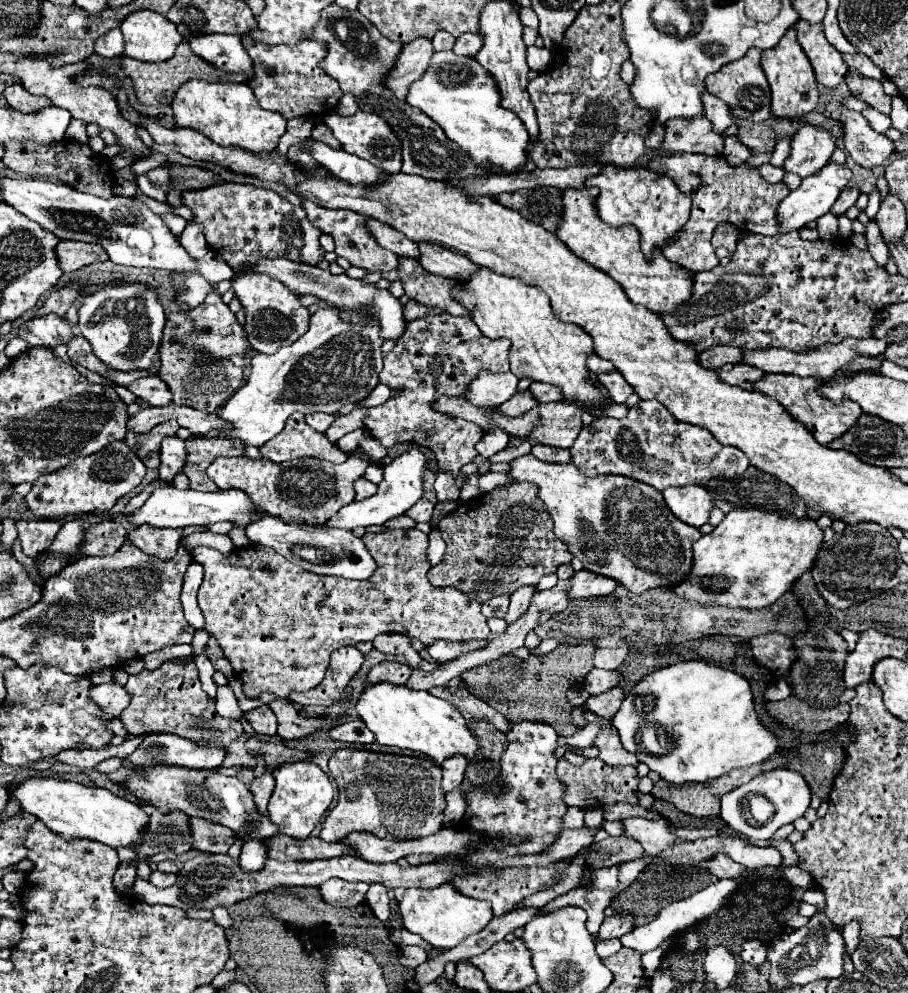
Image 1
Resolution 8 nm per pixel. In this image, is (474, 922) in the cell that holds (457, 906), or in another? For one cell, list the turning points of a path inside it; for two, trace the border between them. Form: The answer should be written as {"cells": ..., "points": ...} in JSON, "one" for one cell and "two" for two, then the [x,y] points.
{"cells":"one","points":[[465,915]]}

